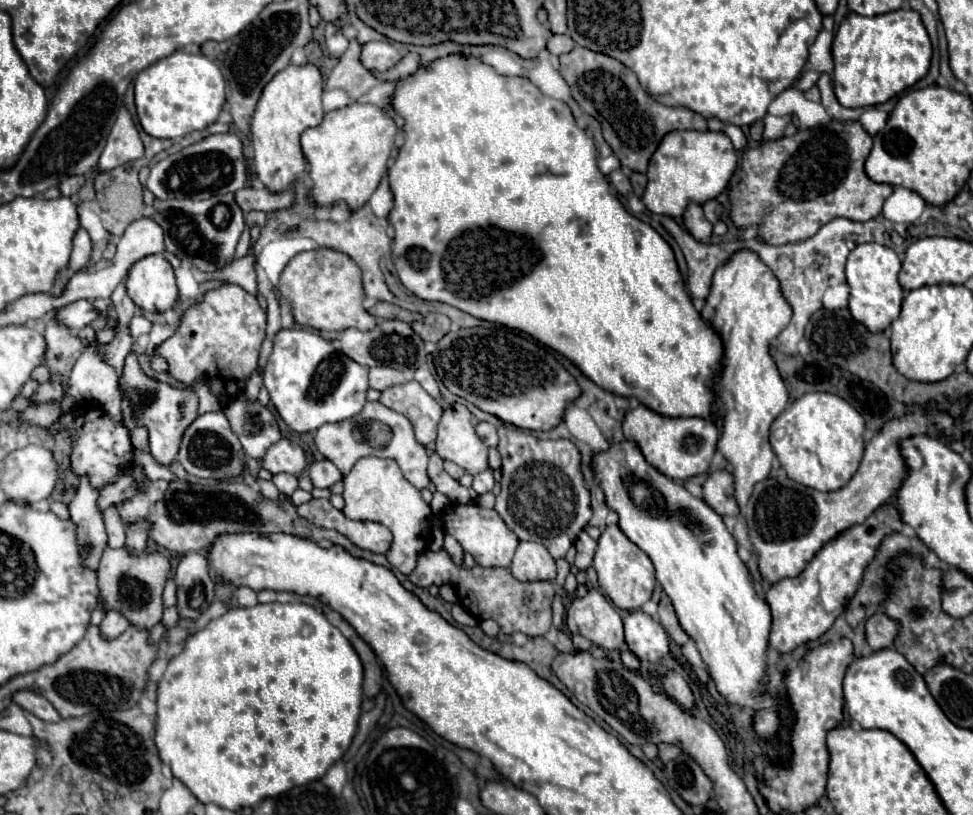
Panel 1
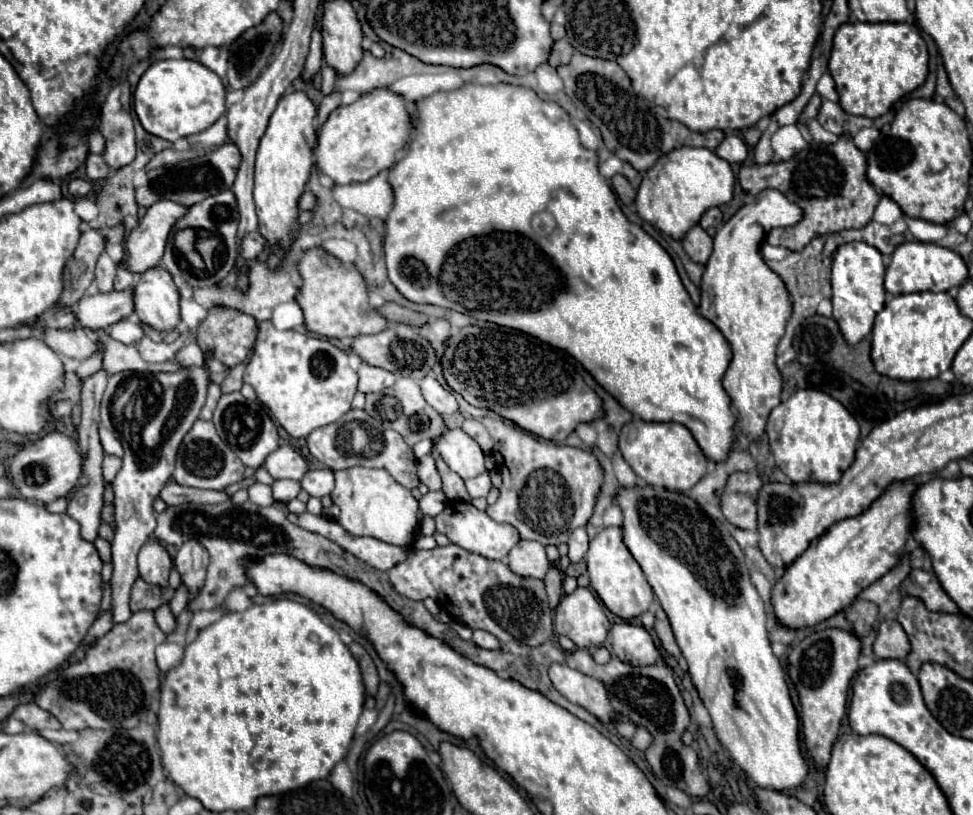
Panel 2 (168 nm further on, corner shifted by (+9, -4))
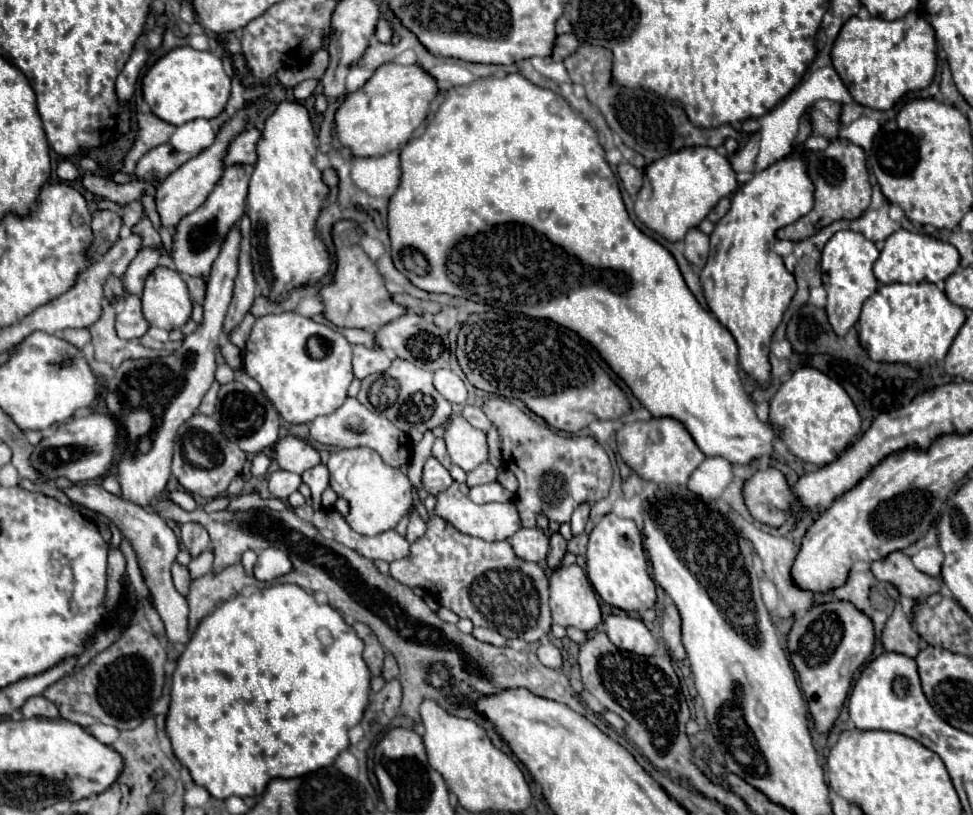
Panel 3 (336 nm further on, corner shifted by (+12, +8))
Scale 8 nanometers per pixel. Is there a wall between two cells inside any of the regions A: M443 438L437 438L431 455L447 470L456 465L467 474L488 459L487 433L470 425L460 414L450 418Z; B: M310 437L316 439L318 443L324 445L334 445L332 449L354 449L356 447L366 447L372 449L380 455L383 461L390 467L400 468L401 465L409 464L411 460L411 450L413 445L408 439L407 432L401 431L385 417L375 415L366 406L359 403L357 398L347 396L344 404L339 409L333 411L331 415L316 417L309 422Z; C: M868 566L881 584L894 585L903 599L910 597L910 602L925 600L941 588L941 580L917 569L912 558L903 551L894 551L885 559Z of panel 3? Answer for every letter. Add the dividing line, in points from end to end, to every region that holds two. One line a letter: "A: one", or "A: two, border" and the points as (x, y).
A: two, border (443, 437), (446, 451), (453, 464)
B: one
C: one

